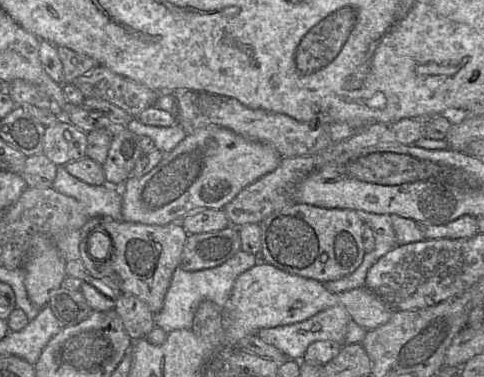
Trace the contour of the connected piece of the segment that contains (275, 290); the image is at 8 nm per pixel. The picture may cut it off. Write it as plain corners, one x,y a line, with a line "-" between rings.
260,259
252,268
237,277
230,299
222,309
222,348
238,347
238,343
243,338
257,335
260,329
301,322
336,304
338,304
338,295
330,292
322,282
282,271

